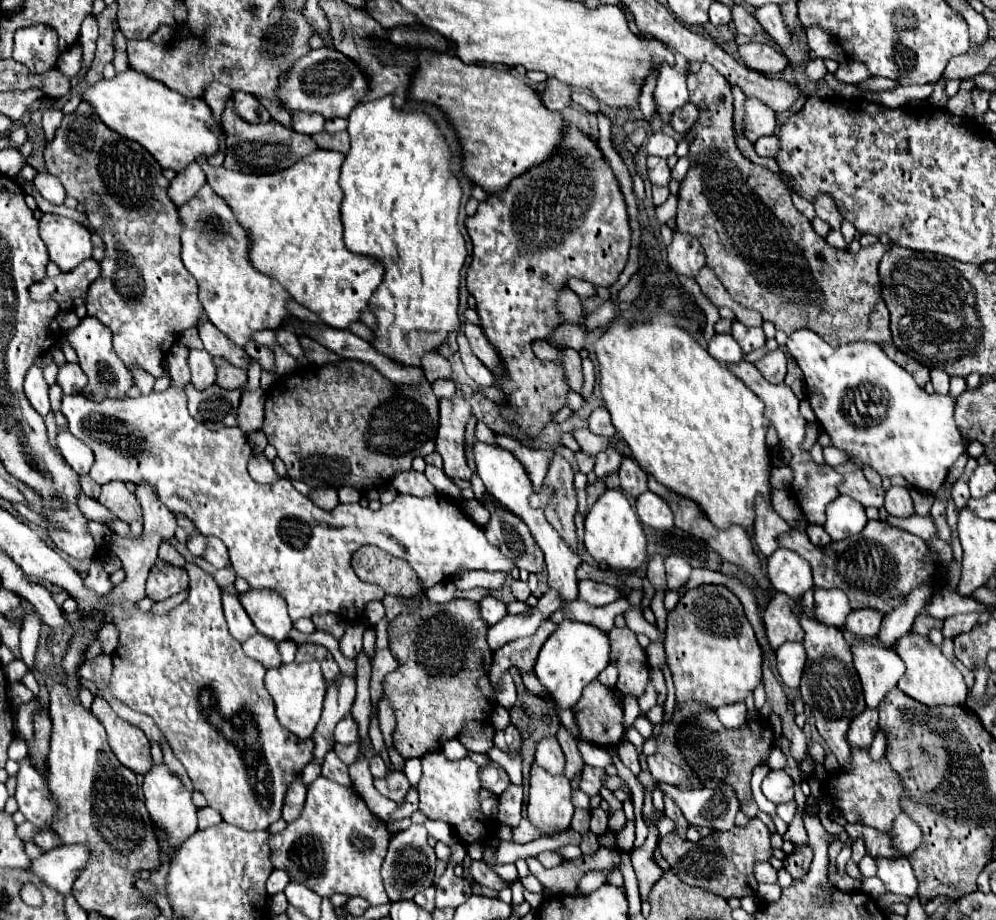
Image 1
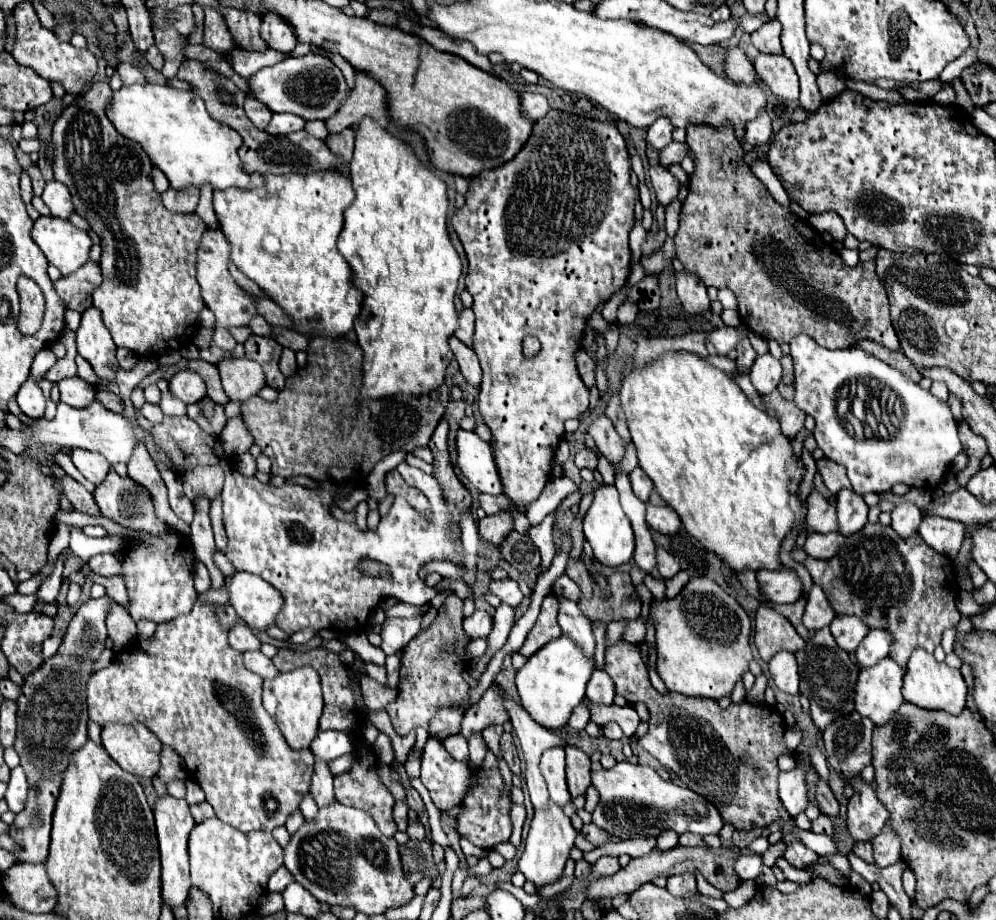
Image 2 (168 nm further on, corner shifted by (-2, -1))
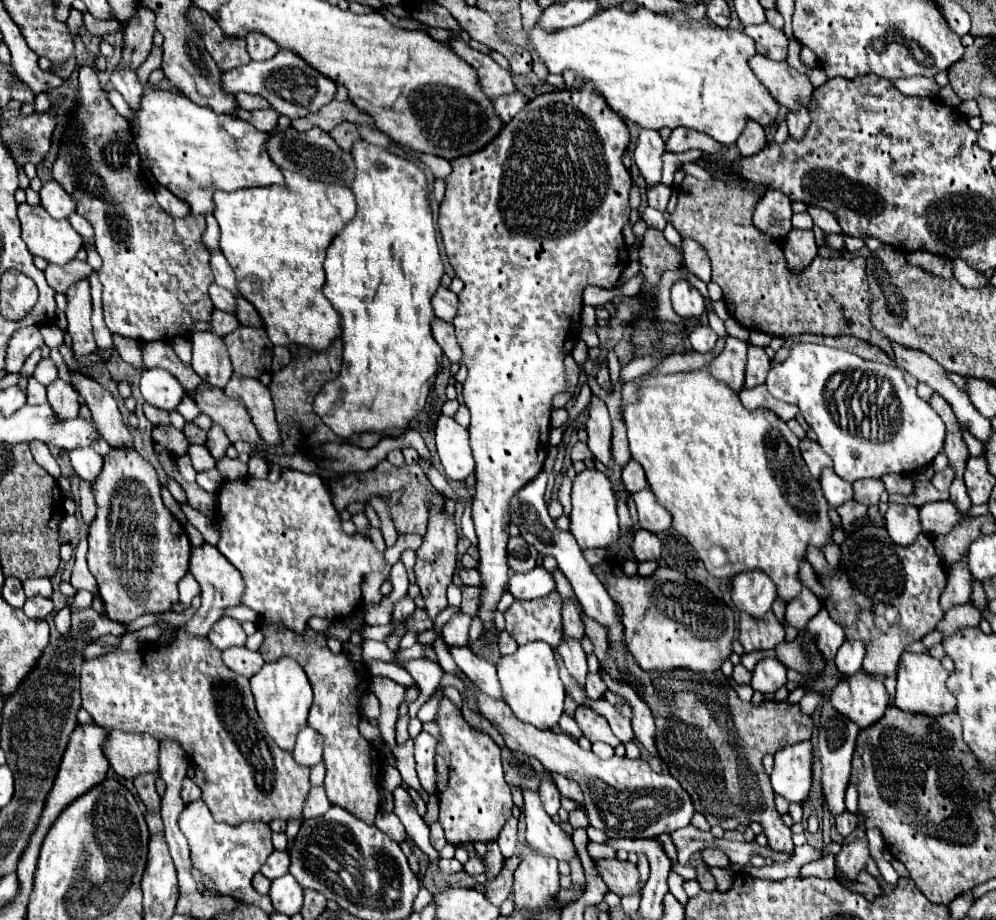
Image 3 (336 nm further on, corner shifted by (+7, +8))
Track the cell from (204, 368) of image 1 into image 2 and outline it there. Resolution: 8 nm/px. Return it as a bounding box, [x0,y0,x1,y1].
[169,368,207,404]

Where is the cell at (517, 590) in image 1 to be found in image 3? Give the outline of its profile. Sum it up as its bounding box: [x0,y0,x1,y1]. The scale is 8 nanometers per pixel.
[458,569,480,587]

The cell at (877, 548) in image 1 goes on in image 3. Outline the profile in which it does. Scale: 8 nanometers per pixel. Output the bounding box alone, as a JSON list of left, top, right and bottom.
[820,525,946,697]

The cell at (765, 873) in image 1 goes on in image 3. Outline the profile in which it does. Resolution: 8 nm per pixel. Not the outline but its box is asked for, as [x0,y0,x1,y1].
[700,849,728,867]

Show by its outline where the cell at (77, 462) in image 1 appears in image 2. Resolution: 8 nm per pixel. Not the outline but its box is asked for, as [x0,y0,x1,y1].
[69,448,109,484]

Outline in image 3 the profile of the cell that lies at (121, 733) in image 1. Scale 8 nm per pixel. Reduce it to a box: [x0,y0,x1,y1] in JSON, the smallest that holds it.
[106,731,158,779]

